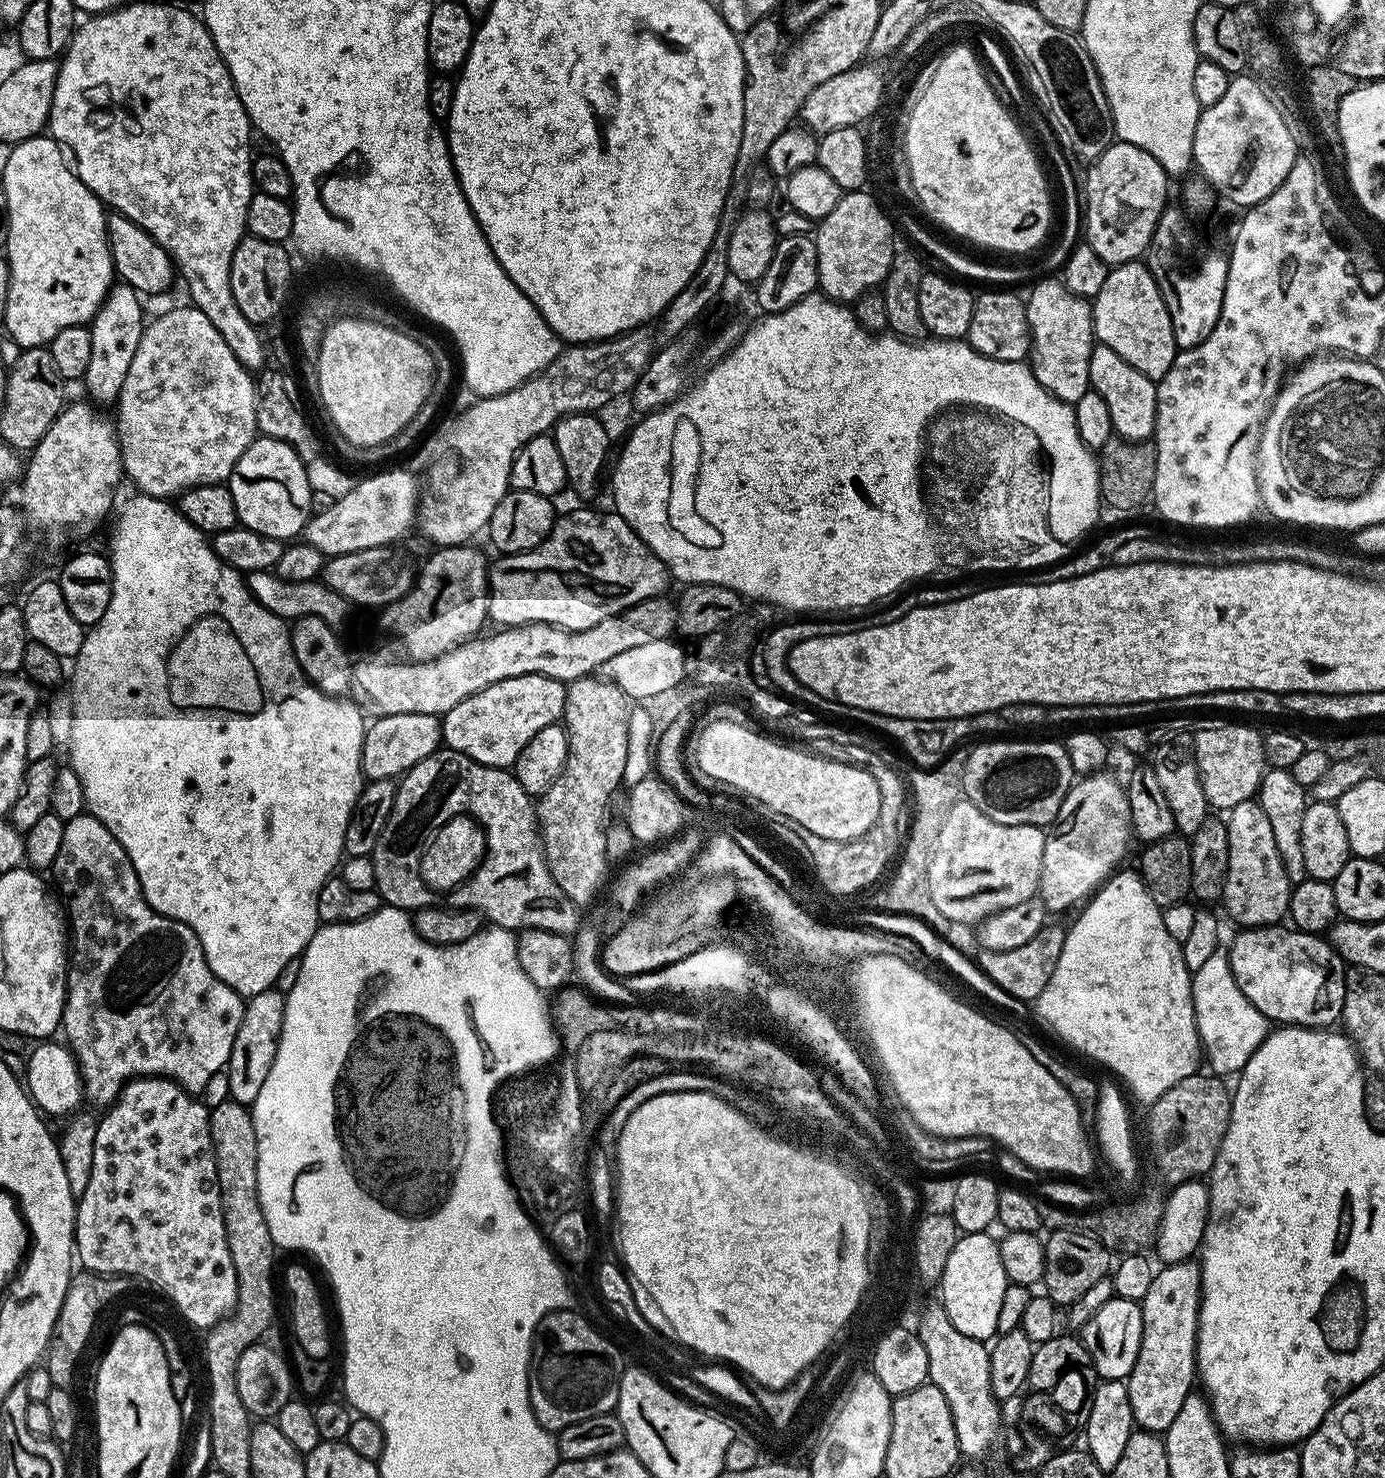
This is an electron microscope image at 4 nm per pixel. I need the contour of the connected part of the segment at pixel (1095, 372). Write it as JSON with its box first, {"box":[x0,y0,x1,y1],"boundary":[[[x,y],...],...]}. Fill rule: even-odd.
{"box":[1090,343,1156,442],"boundary":[[[1097,343],[1090,354],[1090,388],[1102,394],[1110,409],[1113,433],[1129,442],[1148,442],[1156,431],[1156,385],[1142,370],[1134,370],[1126,358],[1114,354],[1110,346]]]}

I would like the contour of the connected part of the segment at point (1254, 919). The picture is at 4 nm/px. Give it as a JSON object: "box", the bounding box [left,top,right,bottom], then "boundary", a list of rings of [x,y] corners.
{"box":[1222,799,1293,928],"boundary":[[[1250,799],[1231,808],[1226,823],[1230,834],[1230,866],[1222,904],[1244,928],[1279,925],[1288,915],[1288,900],[1292,896],[1293,885],[1288,882],[1278,846],[1274,846],[1274,834],[1270,831],[1266,813],[1259,802]]]}

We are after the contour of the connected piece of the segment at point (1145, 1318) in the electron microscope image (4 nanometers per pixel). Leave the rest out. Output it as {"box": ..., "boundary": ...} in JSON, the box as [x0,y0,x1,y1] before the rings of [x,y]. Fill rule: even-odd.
{"box":[1126,1259,1200,1434],"boundary":[[[1195,1259],[1183,1260],[1181,1264],[1164,1264],[1163,1267],[1153,1275],[1152,1281],[1150,1282],[1150,1290],[1146,1290],[1146,1298],[1140,1304],[1140,1309],[1142,1310],[1142,1342],[1140,1343],[1140,1349],[1138,1350],[1138,1358],[1134,1362],[1134,1370],[1128,1376],[1126,1381],[1128,1385],[1128,1397],[1130,1398],[1130,1406],[1132,1407],[1132,1418],[1137,1429],[1146,1431],[1146,1432],[1155,1432],[1157,1434],[1163,1434],[1168,1431],[1168,1427],[1170,1426],[1170,1422],[1174,1422],[1175,1416],[1178,1414],[1178,1410],[1182,1410],[1182,1402],[1186,1402],[1186,1398],[1193,1391],[1192,1388],[1192,1380],[1194,1384],[1194,1377],[1197,1375],[1196,1370],[1196,1335],[1198,1334],[1198,1330],[1200,1329],[1200,1265],[1197,1263]]]}

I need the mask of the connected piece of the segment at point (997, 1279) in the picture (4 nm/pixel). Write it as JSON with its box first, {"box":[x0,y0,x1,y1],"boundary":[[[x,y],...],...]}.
{"box":[938,1232,1009,1342],"boundary":[[[970,1232],[961,1235],[954,1250],[950,1250],[946,1270],[938,1281],[939,1299],[962,1335],[988,1342],[997,1335],[998,1310],[1002,1310],[1002,1294],[1006,1294],[1009,1283],[1006,1270],[1002,1270],[997,1237],[988,1232]]]}

